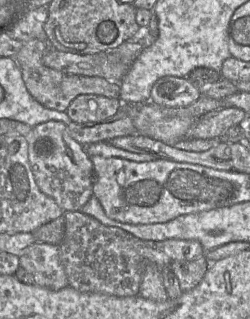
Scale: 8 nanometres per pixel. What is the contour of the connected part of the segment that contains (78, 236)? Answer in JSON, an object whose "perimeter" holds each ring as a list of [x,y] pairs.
{"perimeter":[[[81,211],[64,213],[65,235],[60,247],[60,260],[68,285],[79,292],[97,293],[118,297],[136,296],[145,262],[152,262],[161,270],[174,261],[193,261],[205,255],[199,241],[169,239],[164,241],[141,240],[117,227],[109,227]]]}

